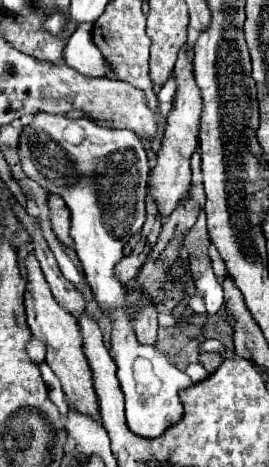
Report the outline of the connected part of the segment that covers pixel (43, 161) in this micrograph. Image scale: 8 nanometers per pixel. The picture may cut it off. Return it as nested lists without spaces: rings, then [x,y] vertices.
[[[38,113],[28,125],[24,125],[18,151],[24,173],[30,179],[34,179],[40,187],[44,187],[48,193],[60,195],[72,213],[70,235],[76,243],[76,255],[82,263],[86,283],[90,285],[102,313],[112,323],[110,353],[118,367],[116,375],[126,399],[128,427],[132,433],[140,437],[160,437],[168,427],[172,427],[182,419],[184,407],[178,401],[178,393],[192,387],[194,383],[184,371],[180,371],[170,361],[166,351],[158,349],[156,345],[144,345],[136,339],[132,319],[126,309],[126,289],[122,287],[122,283],[118,283],[118,279],[114,279],[114,263],[118,263],[118,259],[124,257],[122,249],[126,241],[134,231],[140,231],[144,225],[144,199],[150,175],[150,163],[146,159],[146,151],[140,139],[132,131],[116,131],[90,123],[90,119],[68,119],[64,115],[50,115],[50,113]]]

